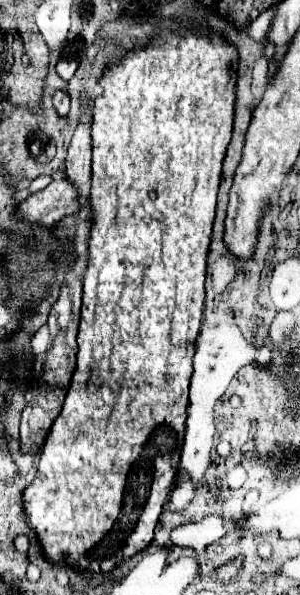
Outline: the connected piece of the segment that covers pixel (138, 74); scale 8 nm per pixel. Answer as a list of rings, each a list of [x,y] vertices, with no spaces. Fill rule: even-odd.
[[[187,29],[181,33],[161,31],[145,49],[127,53],[119,65],[111,65],[103,79],[103,95],[93,101],[93,159],[91,159],[91,195],[89,207],[93,213],[93,223],[89,231],[89,259],[83,279],[83,307],[79,323],[79,353],[77,367],[69,385],[69,393],[63,403],[63,411],[55,419],[45,445],[41,449],[41,459],[37,467],[37,477],[23,493],[25,519],[31,531],[37,535],[37,543],[45,561],[65,563],[77,573],[109,575],[123,561],[133,559],[137,553],[145,551],[153,541],[155,525],[163,513],[169,491],[175,483],[179,471],[181,445],[187,421],[187,391],[189,379],[193,375],[193,355],[195,341],[201,329],[203,307],[205,307],[205,261],[211,243],[211,225],[215,217],[217,189],[221,181],[221,163],[231,141],[233,125],[233,103],[235,103],[235,81],[237,81],[237,53],[219,35],[193,35]]]

